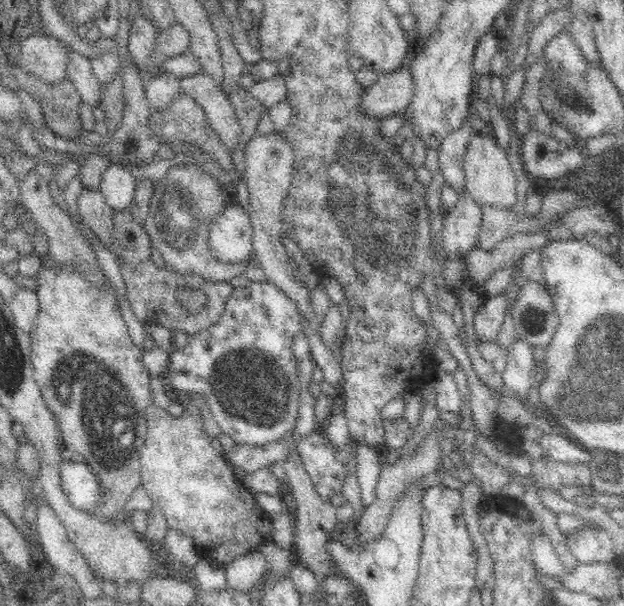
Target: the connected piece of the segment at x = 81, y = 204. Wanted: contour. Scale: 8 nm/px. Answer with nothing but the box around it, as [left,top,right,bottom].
[77,188,112,245]

